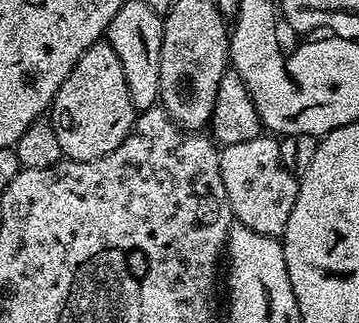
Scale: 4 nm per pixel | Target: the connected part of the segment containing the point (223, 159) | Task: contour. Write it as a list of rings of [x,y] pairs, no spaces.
[[[263,135],[248,139],[248,143],[221,146],[218,158],[220,179],[224,179],[224,191],[233,220],[260,235],[281,238],[288,227],[292,207],[296,207],[299,178],[284,167],[278,144],[273,136]]]

